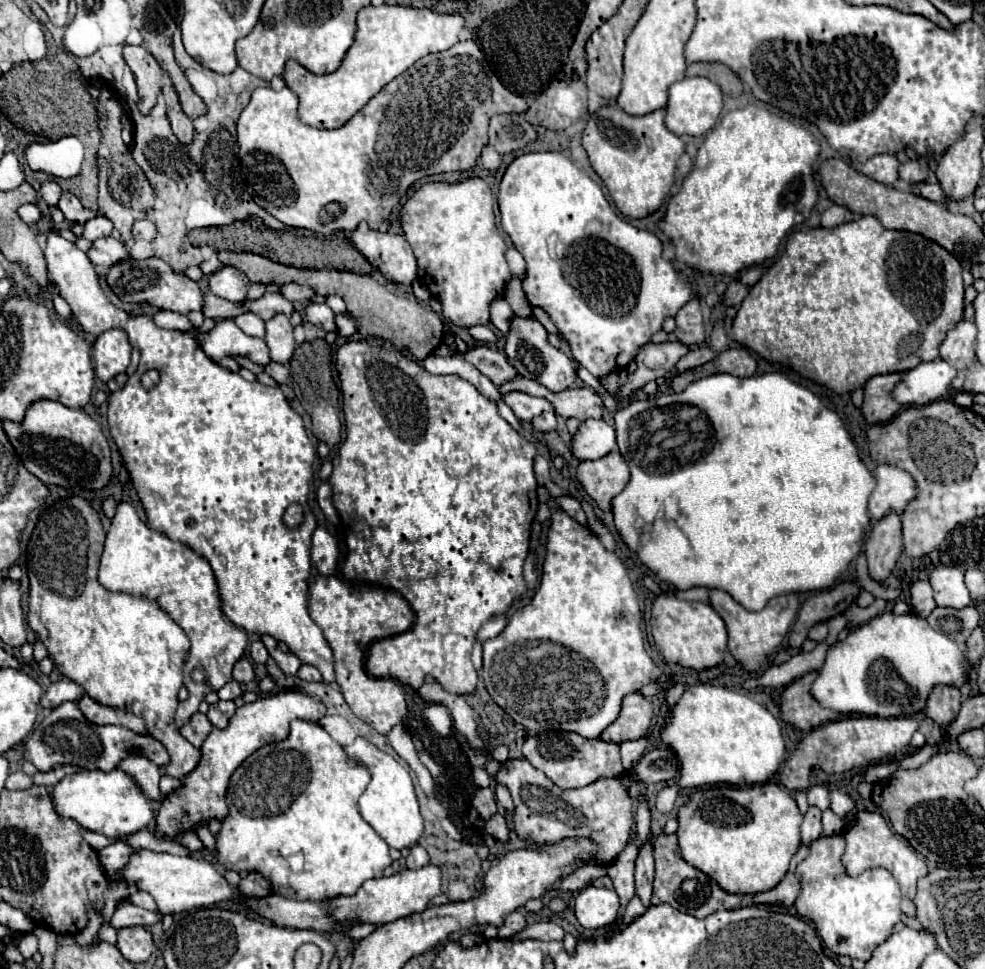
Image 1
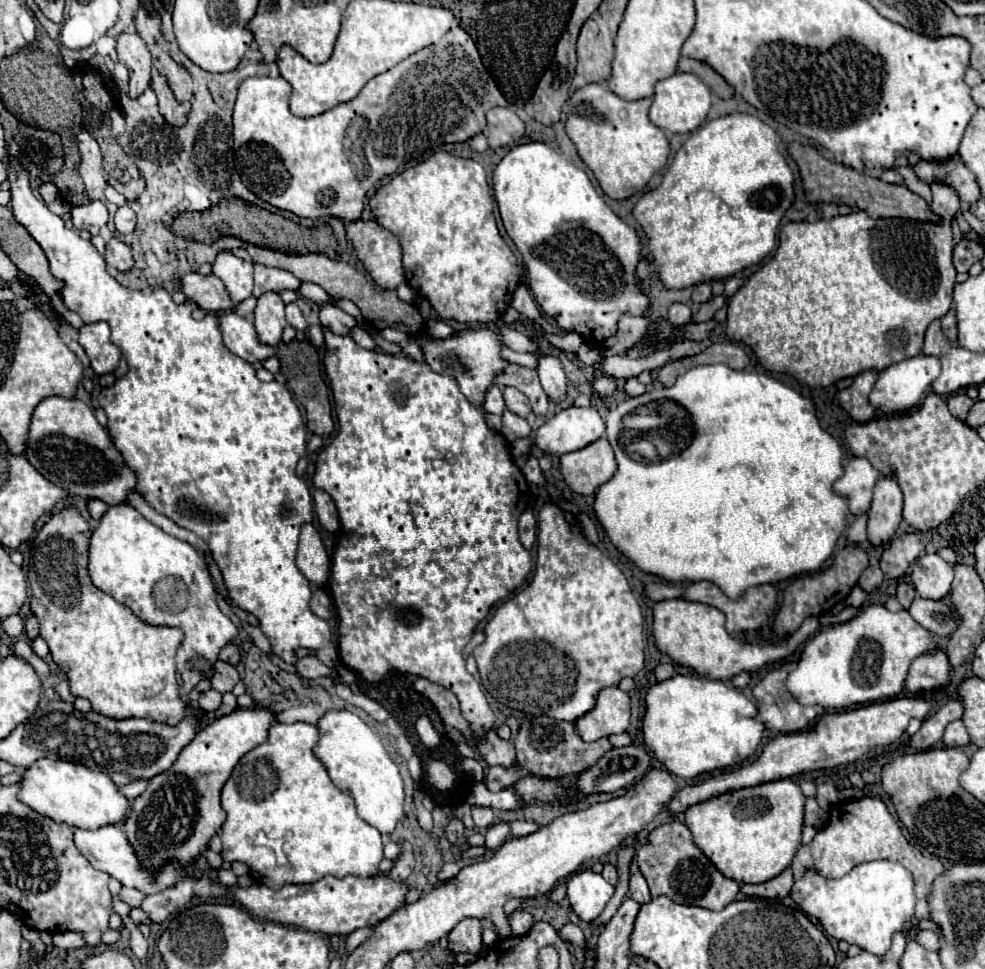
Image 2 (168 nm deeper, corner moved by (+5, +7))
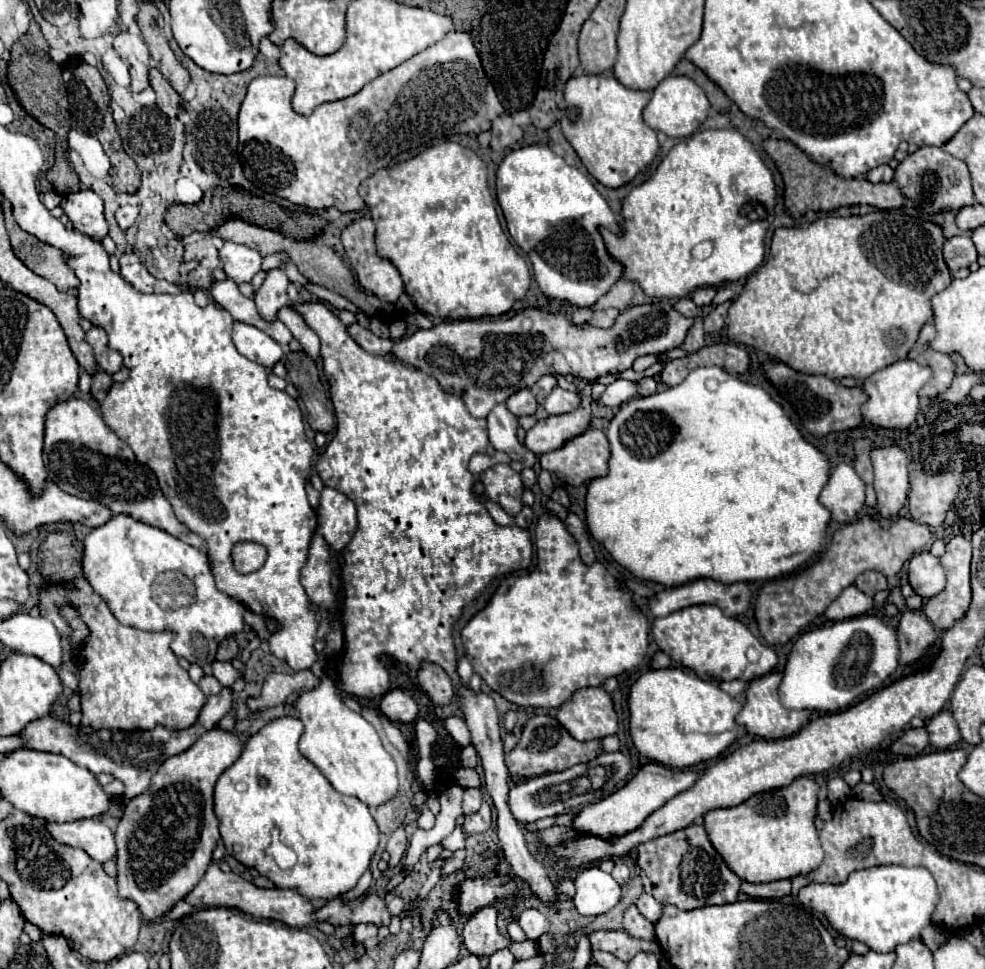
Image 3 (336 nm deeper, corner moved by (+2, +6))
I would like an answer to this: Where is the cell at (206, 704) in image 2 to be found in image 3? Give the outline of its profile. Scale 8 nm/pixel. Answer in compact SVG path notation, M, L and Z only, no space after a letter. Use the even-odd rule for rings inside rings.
M203 676L201 682L199 682L199 688L203 690L205 696L215 696L215 694L219 694L223 690L221 684L213 676Z

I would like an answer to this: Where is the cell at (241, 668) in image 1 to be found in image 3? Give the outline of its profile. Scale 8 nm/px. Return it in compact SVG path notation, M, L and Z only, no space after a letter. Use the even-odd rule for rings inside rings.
M233 636L225 638L221 644L219 644L219 650L217 650L217 660L221 662L231 662L233 658L239 656L239 648L237 648L237 642Z

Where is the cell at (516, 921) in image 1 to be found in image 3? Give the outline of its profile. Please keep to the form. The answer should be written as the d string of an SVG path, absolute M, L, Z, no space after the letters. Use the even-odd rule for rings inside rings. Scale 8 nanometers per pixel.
M531 908L531 910L525 910L525 912L519 916L517 922L519 922L519 926L523 928L527 940L537 940L539 934L543 934L543 932L549 930L547 918L545 918L539 910L533 910L533 908Z

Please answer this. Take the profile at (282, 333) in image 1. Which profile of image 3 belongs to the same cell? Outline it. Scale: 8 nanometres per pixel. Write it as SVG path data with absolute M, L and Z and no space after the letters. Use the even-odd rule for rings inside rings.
M275 268L267 272L267 278L263 282L263 286L257 290L255 294L255 304L259 310L259 316L267 322L275 322L277 320L277 312L289 304L287 298L287 286L289 286L289 278L283 270Z

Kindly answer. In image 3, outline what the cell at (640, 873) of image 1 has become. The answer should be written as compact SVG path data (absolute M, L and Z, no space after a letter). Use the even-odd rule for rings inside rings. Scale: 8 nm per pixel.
M641 894L639 896L639 900L637 900L637 908L639 908L639 912L647 918L647 920L651 920L651 922L657 922L659 920L659 916L661 916L661 910L663 910L663 906L651 896L651 894Z

